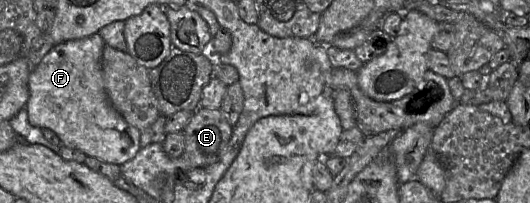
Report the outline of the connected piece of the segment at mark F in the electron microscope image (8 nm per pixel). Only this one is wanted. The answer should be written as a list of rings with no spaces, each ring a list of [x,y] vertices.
[[[98,33],[78,40],[70,40],[54,46],[34,67],[29,79],[29,98],[25,104],[29,123],[41,129],[54,131],[61,145],[82,151],[106,163],[122,165],[133,159],[142,148],[142,132],[130,125],[112,106],[104,87],[101,59],[106,43]]]

